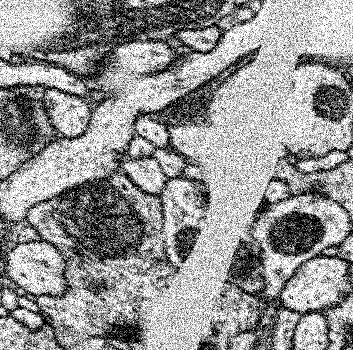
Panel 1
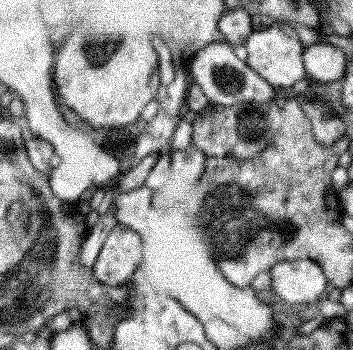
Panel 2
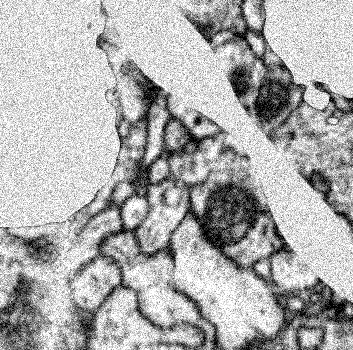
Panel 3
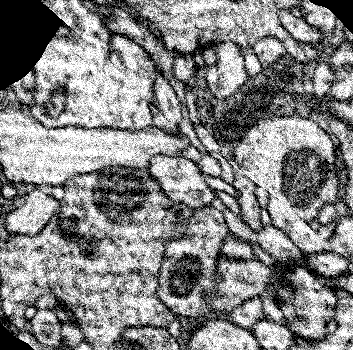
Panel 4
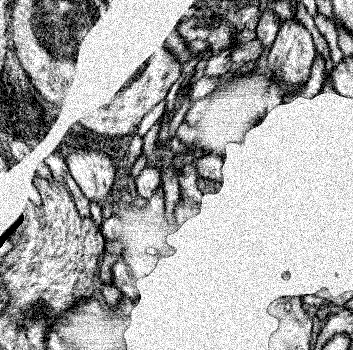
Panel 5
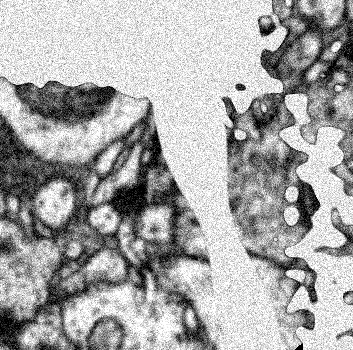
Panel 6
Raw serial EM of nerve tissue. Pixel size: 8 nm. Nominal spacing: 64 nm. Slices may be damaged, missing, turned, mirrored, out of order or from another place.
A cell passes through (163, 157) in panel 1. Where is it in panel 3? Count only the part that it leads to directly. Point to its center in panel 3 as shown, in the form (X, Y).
(158, 173)

